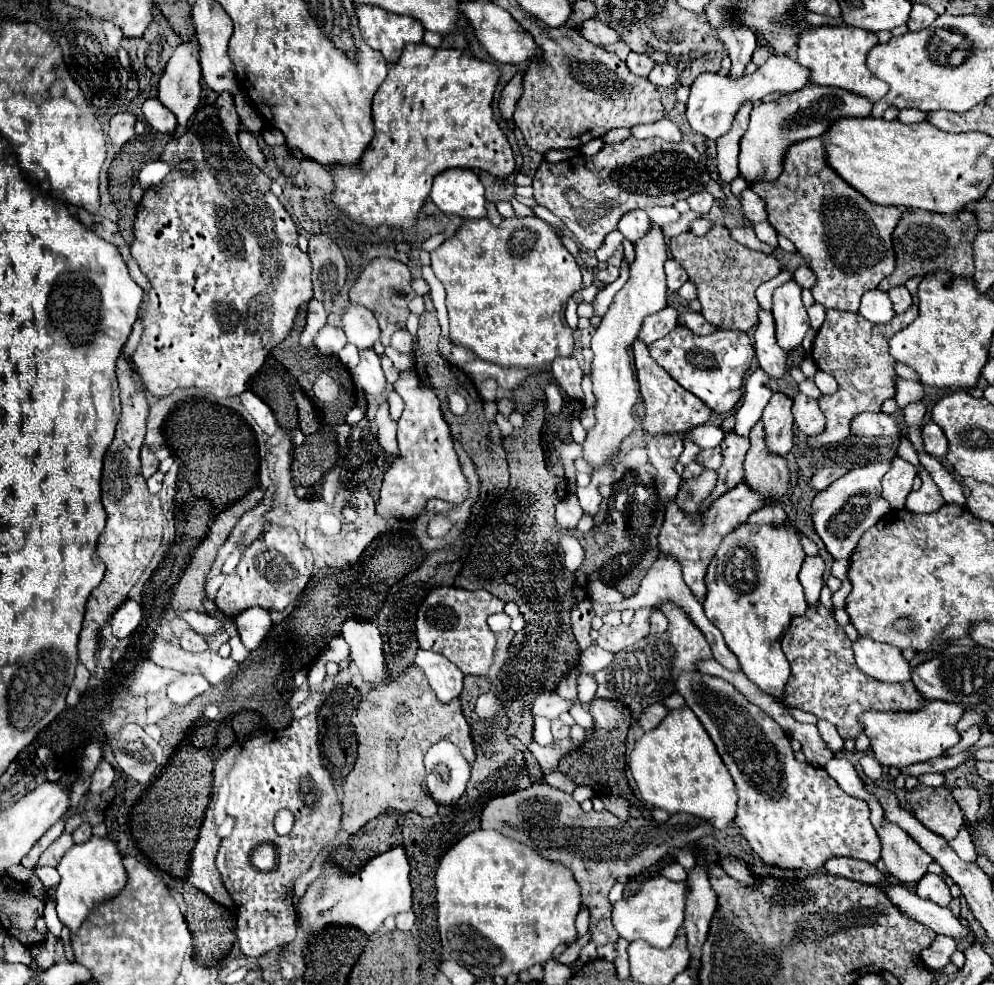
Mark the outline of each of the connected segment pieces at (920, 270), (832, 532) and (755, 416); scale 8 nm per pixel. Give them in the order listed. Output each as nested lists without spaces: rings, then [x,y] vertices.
[[[906,210],[894,230],[894,250],[896,250],[896,270],[878,284],[878,290],[888,290],[892,286],[904,284],[912,276],[924,276],[936,270],[948,270],[956,276],[974,276],[974,264],[950,264],[950,260],[974,260],[972,242],[976,236],[976,216],[972,212],[956,214],[936,214],[924,210]]]
[[[876,462],[864,468],[854,468],[846,472],[842,478],[832,482],[826,490],[818,492],[812,500],[812,520],[818,536],[826,544],[826,550],[832,558],[850,558],[862,534],[872,528],[882,516],[890,512],[888,502],[880,496],[880,480],[888,472],[890,462]]]
[[[760,368],[756,372],[752,372],[752,376],[746,380],[746,394],[744,394],[742,406],[734,414],[734,418],[736,418],[734,432],[738,436],[748,436],[750,428],[760,420],[762,410],[766,408],[766,404],[772,396],[768,382],[770,382],[768,374]]]

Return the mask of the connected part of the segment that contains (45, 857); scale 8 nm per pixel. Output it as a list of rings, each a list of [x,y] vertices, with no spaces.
[[[64,832],[60,838],[56,838],[56,840],[46,848],[46,852],[44,852],[44,854],[40,856],[40,860],[38,860],[38,866],[56,866],[56,864],[60,862],[60,858],[64,856],[64,852],[66,852],[68,848],[72,848],[72,844],[74,844],[72,836]]]

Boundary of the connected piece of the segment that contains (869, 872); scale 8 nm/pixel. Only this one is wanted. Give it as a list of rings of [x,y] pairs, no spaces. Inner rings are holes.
[[[830,858],[824,864],[824,870],[830,874],[838,874],[838,876],[864,882],[864,884],[880,884],[886,880],[884,874],[880,874],[874,864],[868,864],[856,858]]]

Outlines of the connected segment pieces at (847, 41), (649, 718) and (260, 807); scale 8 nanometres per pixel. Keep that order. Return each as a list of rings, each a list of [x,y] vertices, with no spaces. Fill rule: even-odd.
[[[816,26],[808,28],[806,32],[802,30],[798,34],[798,62],[806,68],[810,68],[812,84],[820,86],[838,86],[844,90],[850,90],[854,94],[866,96],[872,102],[878,102],[884,92],[888,92],[888,86],[872,76],[872,72],[866,66],[866,56],[868,52],[878,44],[876,34],[862,30],[862,28],[852,28],[852,26]]]
[[[650,704],[650,706],[646,706],[644,712],[640,714],[638,724],[642,726],[642,730],[652,730],[652,728],[656,728],[656,726],[662,722],[662,718],[664,718],[666,714],[668,714],[668,708],[664,708],[662,704]]]
[[[313,692],[293,711],[293,718],[297,720],[288,728],[249,737],[244,746],[241,744],[242,752],[226,777],[226,784],[218,790],[213,806],[214,822],[222,841],[220,850],[216,856],[208,854],[208,846],[202,846],[202,842],[196,842],[192,850],[188,882],[232,912],[236,912],[234,908],[238,906],[236,936],[242,954],[248,958],[260,958],[296,938],[296,914],[292,902],[294,878],[312,866],[314,858],[332,844],[340,828],[342,808],[330,772],[322,764],[318,718],[316,714],[309,714],[317,712],[319,706],[320,692]],[[282,808],[292,810],[296,816],[294,828],[288,836],[278,836],[272,826],[276,812]],[[264,842],[270,842],[278,850],[278,870],[260,872],[252,866],[250,856],[254,848]]]

